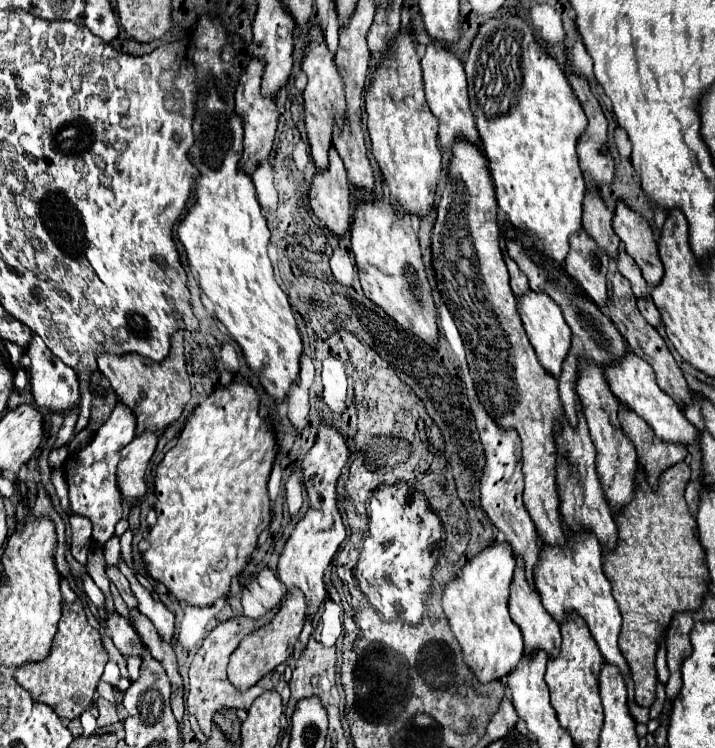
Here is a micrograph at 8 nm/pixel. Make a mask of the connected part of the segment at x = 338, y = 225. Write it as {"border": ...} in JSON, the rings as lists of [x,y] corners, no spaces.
{"border":[[[330,150],[330,168],[314,174],[310,188],[310,206],[318,220],[336,236],[342,238],[350,230],[350,182],[338,152]]]}

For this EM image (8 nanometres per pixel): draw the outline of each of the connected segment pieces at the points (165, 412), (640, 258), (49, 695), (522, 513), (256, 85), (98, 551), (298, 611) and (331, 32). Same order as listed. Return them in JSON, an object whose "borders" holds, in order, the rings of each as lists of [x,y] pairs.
{"borders":[[[[174,332],[170,354],[162,362],[148,360],[134,352],[130,354],[98,354],[98,370],[110,380],[118,398],[130,406],[138,420],[138,432],[160,432],[170,426],[182,414],[186,402],[190,400],[190,382],[184,366],[184,348],[182,348],[182,332]]],[[[620,202],[614,214],[614,230],[624,242],[626,254],[632,256],[634,262],[640,266],[648,286],[658,286],[664,276],[664,266],[658,256],[658,244],[652,236],[652,228],[648,226],[648,222]]],[[[62,578],[60,590],[62,590],[62,618],[58,622],[58,632],[54,636],[50,654],[40,662],[22,664],[16,672],[16,680],[18,684],[22,684],[22,688],[26,688],[32,694],[34,700],[52,706],[62,720],[72,720],[78,718],[84,710],[88,710],[96,686],[100,682],[102,670],[108,662],[108,652],[102,646],[98,630],[94,630],[88,624],[82,602],[74,594],[66,578]]],[[[472,408],[476,416],[476,426],[480,432],[480,440],[486,450],[488,464],[484,466],[484,476],[480,480],[480,492],[482,492],[482,508],[488,514],[488,518],[494,522],[494,526],[506,536],[506,542],[512,544],[514,554],[524,560],[526,580],[530,588],[536,588],[534,582],[534,568],[538,564],[540,554],[540,536],[534,528],[534,522],[524,506],[522,490],[524,490],[524,478],[520,472],[520,438],[514,430],[502,430],[496,426],[496,422],[484,412],[484,408]]],[[[252,58],[244,70],[244,74],[240,76],[240,84],[236,88],[236,114],[242,118],[242,126],[244,126],[244,156],[240,162],[240,168],[244,172],[248,172],[248,176],[270,158],[272,152],[272,142],[274,142],[274,134],[276,134],[276,124],[278,124],[278,110],[276,110],[276,102],[272,98],[264,98],[260,94],[260,78],[262,78],[262,70],[264,70],[264,62]]],[[[98,544],[92,546],[86,568],[88,568],[88,574],[92,576],[92,580],[96,582],[96,586],[106,594],[106,608],[110,612],[116,612],[110,592],[110,580],[106,576],[106,562],[104,562],[104,554],[102,554],[102,546],[98,546]]],[[[292,588],[286,594],[286,598],[282,600],[280,610],[276,612],[276,616],[266,626],[262,626],[262,628],[254,630],[252,634],[248,634],[240,642],[240,646],[232,652],[230,664],[228,664],[228,678],[230,678],[230,682],[236,688],[240,688],[240,690],[248,690],[262,676],[266,676],[278,664],[282,664],[294,652],[294,646],[296,646],[298,636],[300,636],[302,626],[304,626],[304,616],[306,616],[306,600],[304,600],[300,590]]],[[[334,4],[330,6],[330,18],[328,18],[328,28],[326,28],[326,44],[328,44],[328,50],[334,54],[336,48],[338,48],[338,32],[340,32],[340,22],[336,18],[336,10],[334,10]]]]}

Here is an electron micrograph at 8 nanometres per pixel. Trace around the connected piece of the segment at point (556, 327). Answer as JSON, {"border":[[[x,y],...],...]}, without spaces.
{"border":[[[528,292],[524,294],[520,300],[518,300],[518,312],[522,316],[522,322],[524,322],[524,328],[526,328],[526,334],[528,334],[528,340],[532,342],[534,350],[536,350],[536,356],[542,364],[542,368],[554,376],[554,378],[560,378],[562,374],[562,362],[568,354],[568,348],[570,348],[570,338],[572,338],[572,332],[560,312],[560,308],[556,306],[556,302],[550,298],[550,296],[544,296],[544,294],[536,294],[536,292]]]}

